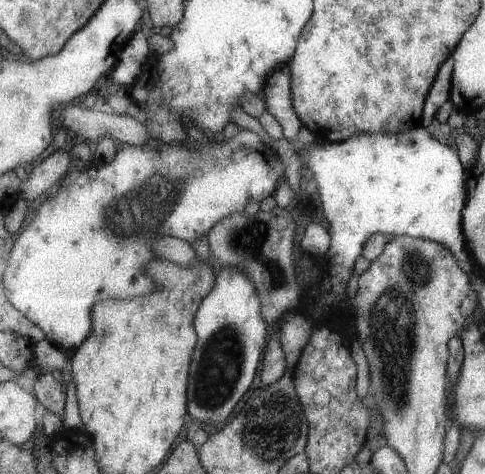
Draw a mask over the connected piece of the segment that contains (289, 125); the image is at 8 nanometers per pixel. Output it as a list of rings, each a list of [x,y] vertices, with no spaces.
[[[288,65],[272,70],[263,83],[259,94],[265,110],[271,113],[283,129],[287,140],[296,138],[301,121],[298,119],[291,102],[290,75]]]

